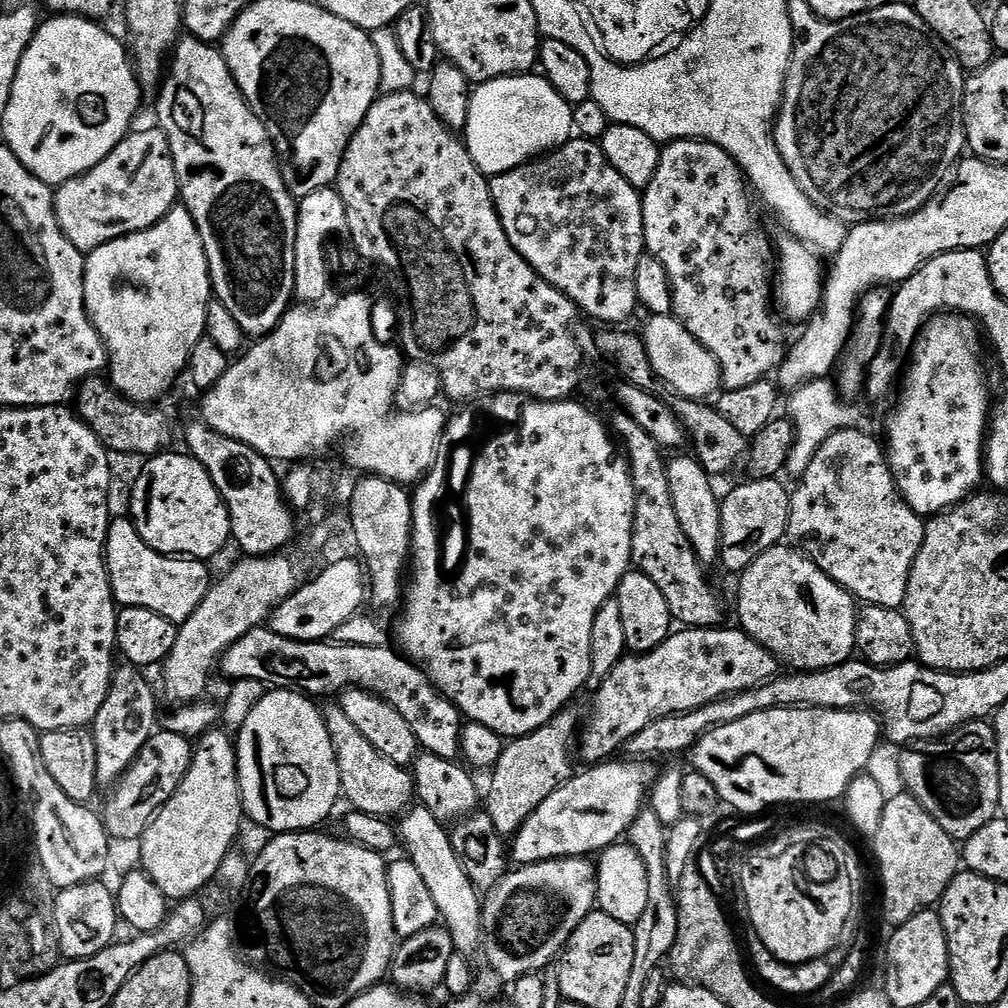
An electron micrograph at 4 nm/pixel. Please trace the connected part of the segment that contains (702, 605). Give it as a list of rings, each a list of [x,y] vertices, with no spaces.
[[[617,414],[610,420],[610,428],[615,439],[622,442],[636,487],[632,568],[646,574],[646,578],[650,578],[650,582],[654,582],[654,586],[662,590],[662,598],[666,598],[666,606],[670,606],[670,614],[677,625],[684,628],[721,627],[725,623],[724,604],[720,601],[719,594],[712,589],[711,582],[704,577],[705,565],[694,554],[690,538],[686,538],[678,522],[678,514],[674,514],[674,498],[670,498],[670,478],[666,478],[668,460],[665,453],[654,442],[654,438],[650,438],[650,434],[642,430],[642,426],[638,426],[626,415]]]

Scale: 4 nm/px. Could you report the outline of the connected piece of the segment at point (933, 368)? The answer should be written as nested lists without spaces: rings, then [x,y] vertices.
[[[937,314],[931,320],[925,322],[912,346],[910,359],[902,372],[902,383],[898,388],[900,401],[896,404],[896,409],[888,416],[888,446],[886,442],[886,459],[888,468],[892,472],[892,477],[896,483],[896,489],[904,501],[913,508],[920,516],[931,518],[937,516],[939,512],[947,512],[956,504],[961,504],[973,495],[981,487],[986,476],[986,437],[990,423],[990,413],[994,407],[994,396],[988,393],[988,380],[984,377],[984,360],[980,357],[980,340],[982,344],[982,332],[975,320],[959,314]]]

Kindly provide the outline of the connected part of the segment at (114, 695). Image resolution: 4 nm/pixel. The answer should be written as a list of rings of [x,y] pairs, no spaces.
[[[124,662],[121,665],[121,668],[119,665],[113,671],[112,684],[109,686],[102,706],[90,725],[96,747],[96,782],[100,786],[104,786],[104,784],[108,784],[107,786],[115,785],[116,781],[120,779],[120,775],[128,769],[134,758],[140,753],[142,746],[146,746],[146,742],[152,737],[152,733],[158,724],[158,716],[156,720],[156,696],[152,693],[147,678],[144,677],[147,675],[134,664]]]

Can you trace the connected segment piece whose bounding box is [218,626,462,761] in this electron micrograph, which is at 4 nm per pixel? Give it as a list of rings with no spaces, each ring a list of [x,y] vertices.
[[[261,626],[242,634],[242,638],[234,642],[234,646],[225,650],[218,668],[232,682],[253,679],[269,689],[287,688],[302,692],[309,698],[332,698],[345,692],[347,688],[360,688],[394,706],[394,710],[398,710],[398,714],[406,718],[410,730],[414,730],[414,738],[423,751],[447,760],[461,759],[460,712],[447,696],[429,682],[426,673],[395,647],[379,648],[335,644],[328,640],[282,638],[282,634],[273,632],[271,627]]]

